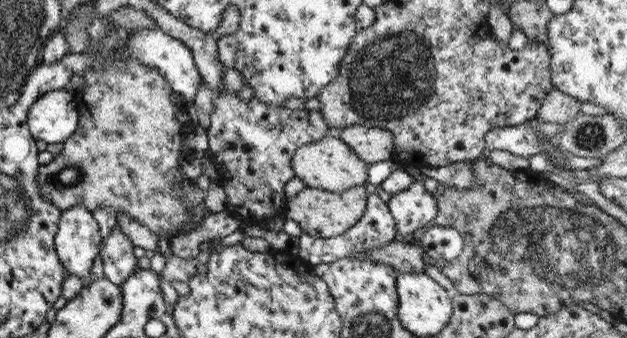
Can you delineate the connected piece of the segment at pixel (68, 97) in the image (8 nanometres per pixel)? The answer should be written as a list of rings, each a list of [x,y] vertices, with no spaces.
[[[66,89],[42,93],[26,111],[31,137],[45,144],[63,143],[78,127],[74,94]]]

